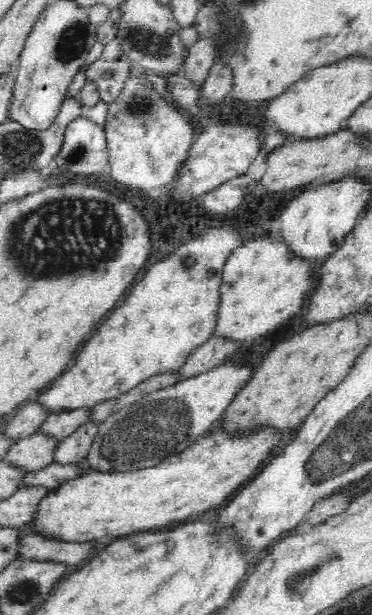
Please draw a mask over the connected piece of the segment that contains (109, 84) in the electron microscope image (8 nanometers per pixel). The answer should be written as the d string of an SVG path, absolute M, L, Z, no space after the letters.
M116 39L104 45L102 53L94 62L86 64L82 74L86 83L92 83L100 96L100 101L110 105L119 98L125 82L129 79L130 60L122 56Z

